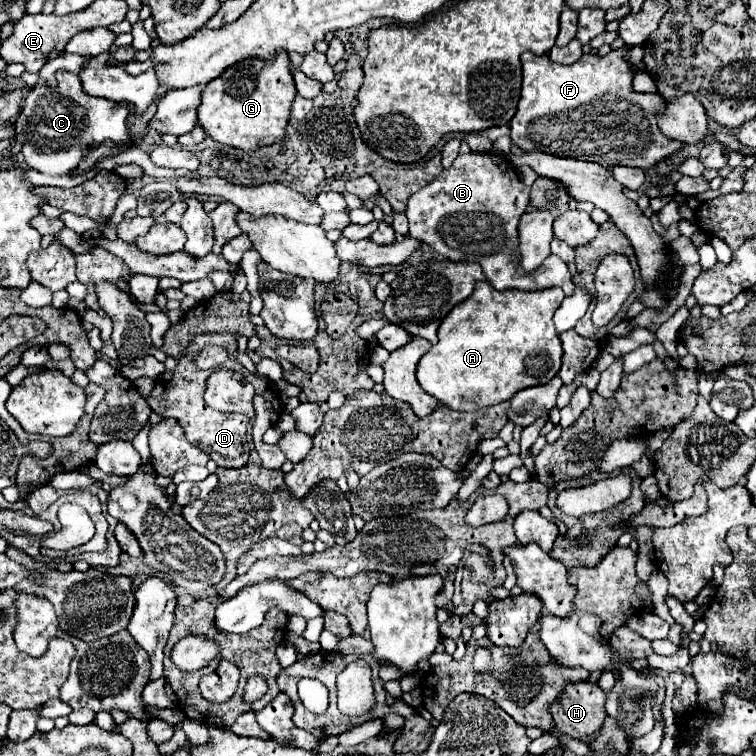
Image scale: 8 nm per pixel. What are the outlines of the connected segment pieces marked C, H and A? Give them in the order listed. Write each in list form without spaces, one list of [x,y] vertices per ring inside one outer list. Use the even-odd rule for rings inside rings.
[[[57,72],[57,86],[55,88],[41,84],[41,80],[39,80],[37,86],[25,98],[25,108],[21,110],[21,116],[17,118],[15,138],[17,138],[17,142],[23,144],[23,148],[21,148],[23,164],[27,168],[35,168],[35,170],[51,174],[51,176],[69,174],[77,168],[79,160],[85,158],[99,140],[113,140],[113,144],[117,144],[117,146],[121,146],[121,144],[129,146],[131,140],[129,140],[129,130],[127,130],[127,116],[129,116],[129,108],[125,104],[89,96],[83,90],[79,76],[73,76],[69,72]]]
[[[591,682],[569,684],[551,706],[551,714],[563,734],[579,740],[589,738],[607,718],[605,692]]]
[[[489,282],[477,284],[473,294],[461,304],[457,304],[441,322],[439,342],[419,360],[417,382],[427,394],[435,396],[441,404],[463,412],[475,412],[477,408],[499,404],[503,400],[513,398],[519,390],[549,382],[561,368],[563,348],[553,324],[553,314],[563,298],[565,294],[561,288],[535,292],[523,290],[499,292],[491,288]]]

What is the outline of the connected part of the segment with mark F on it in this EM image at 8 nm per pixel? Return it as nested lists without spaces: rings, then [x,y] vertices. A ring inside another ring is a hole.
[[[627,48],[613,50],[605,56],[591,52],[581,56],[573,66],[563,66],[547,54],[537,56],[525,52],[521,56],[521,98],[509,122],[513,144],[525,152],[541,150],[553,156],[605,164],[605,168],[637,166],[643,170],[683,150],[681,142],[669,140],[657,126],[657,116],[665,112],[665,100],[659,94],[633,90],[631,72],[623,62],[625,54]]]

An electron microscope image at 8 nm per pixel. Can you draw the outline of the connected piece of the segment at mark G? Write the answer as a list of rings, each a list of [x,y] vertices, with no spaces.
[[[279,50],[273,60],[245,58],[207,82],[197,116],[205,134],[215,142],[239,150],[257,150],[283,140],[295,96],[297,90],[289,68],[289,56],[285,50]]]

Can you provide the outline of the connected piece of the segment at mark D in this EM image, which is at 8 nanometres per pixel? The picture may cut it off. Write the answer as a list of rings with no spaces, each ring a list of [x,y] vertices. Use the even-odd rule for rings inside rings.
[[[179,356],[177,366],[173,370],[165,370],[161,376],[157,376],[155,386],[151,394],[147,396],[147,404],[153,412],[179,420],[179,426],[185,430],[187,440],[207,452],[211,460],[221,468],[239,468],[247,464],[249,458],[249,446],[247,446],[247,416],[241,414],[223,414],[213,408],[209,408],[203,400],[205,394],[205,380],[209,376],[209,370],[197,370],[191,366],[191,356]]]

